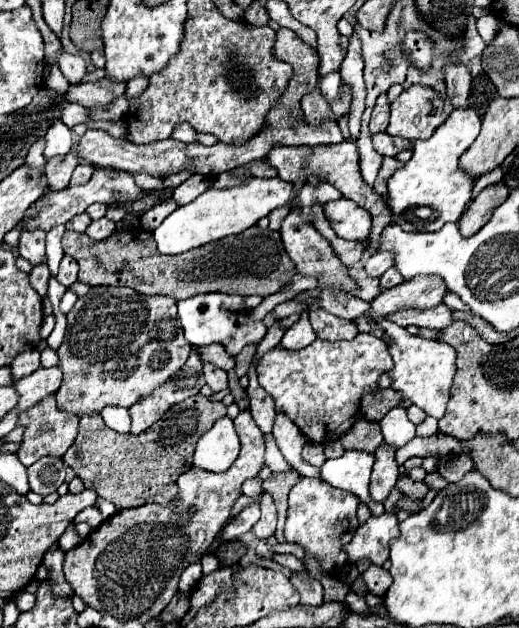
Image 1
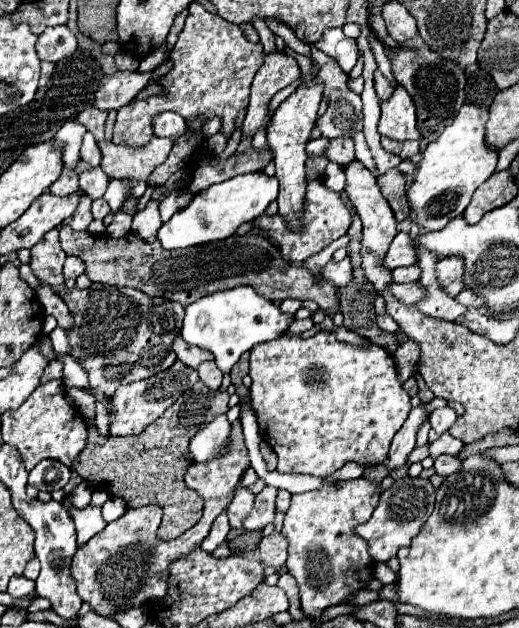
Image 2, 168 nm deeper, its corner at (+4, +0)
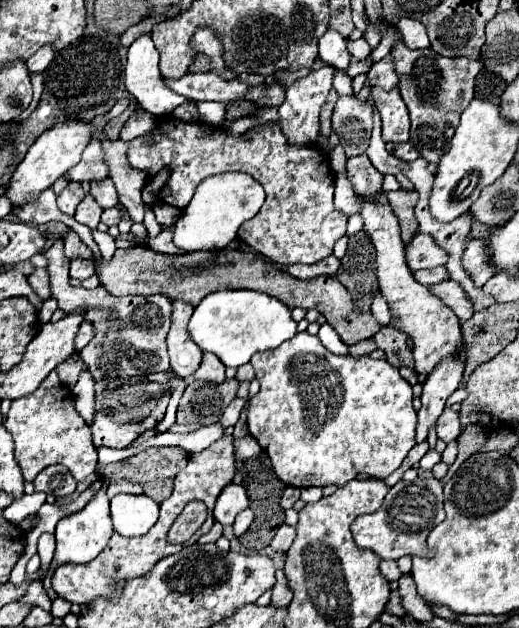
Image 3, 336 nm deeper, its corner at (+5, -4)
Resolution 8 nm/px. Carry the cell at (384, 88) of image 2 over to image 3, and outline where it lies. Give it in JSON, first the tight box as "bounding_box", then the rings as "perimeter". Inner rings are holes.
{"bounding_box":[368,55,400,89],"perimeter":[[[386,55],[382,61],[374,63],[372,69],[368,71],[368,83],[382,87],[382,89],[392,89],[396,83],[400,81],[400,77],[396,77],[396,69],[392,65],[392,55]]]}

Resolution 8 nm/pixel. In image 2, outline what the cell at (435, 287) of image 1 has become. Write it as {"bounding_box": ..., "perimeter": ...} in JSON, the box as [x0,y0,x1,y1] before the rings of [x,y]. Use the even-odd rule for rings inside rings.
{"bounding_box":[435,257,463,297],"perimeter":[[[447,257],[437,263],[435,269],[439,285],[449,293],[449,297],[455,297],[457,293],[463,291],[461,275],[463,275],[463,261],[459,257]]]}

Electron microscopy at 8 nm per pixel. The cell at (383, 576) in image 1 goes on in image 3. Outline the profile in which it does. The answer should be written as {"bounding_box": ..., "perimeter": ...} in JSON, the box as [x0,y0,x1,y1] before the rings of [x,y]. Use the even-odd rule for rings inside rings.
{"bounding_box":[380,561,402,581],"perimeter":[[[380,561],[380,573],[382,573],[388,581],[398,581],[400,575],[402,575],[396,561]]]}

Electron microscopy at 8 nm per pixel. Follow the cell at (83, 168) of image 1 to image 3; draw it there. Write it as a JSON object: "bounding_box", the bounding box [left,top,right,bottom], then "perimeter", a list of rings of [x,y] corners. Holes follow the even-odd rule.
{"bounding_box":[90,179,118,207],"perimeter":[[[104,179],[100,183],[92,183],[90,185],[90,193],[94,195],[94,199],[104,207],[116,207],[118,205],[118,193],[114,189],[114,183],[110,179]]]}

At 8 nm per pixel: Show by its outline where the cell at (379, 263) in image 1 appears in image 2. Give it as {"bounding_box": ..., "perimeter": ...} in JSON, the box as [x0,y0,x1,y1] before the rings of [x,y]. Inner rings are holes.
{"bounding_box":[383,233,417,269],"perimeter":[[[397,233],[383,259],[383,265],[387,269],[395,269],[395,267],[407,267],[413,263],[417,263],[417,253],[413,249],[411,237],[407,233]]]}

